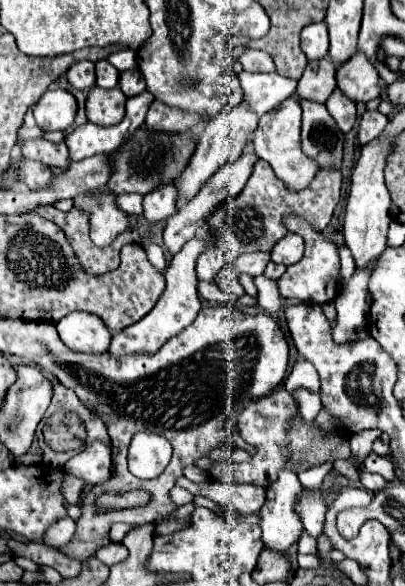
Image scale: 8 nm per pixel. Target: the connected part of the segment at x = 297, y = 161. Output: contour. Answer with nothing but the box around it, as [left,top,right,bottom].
[252,96,320,192]

